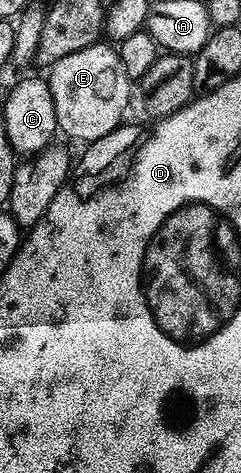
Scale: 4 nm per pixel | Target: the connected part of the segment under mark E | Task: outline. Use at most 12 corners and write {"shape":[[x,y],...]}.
{"shape":[[97,44],[49,77],[59,131],[91,144],[121,129],[134,80]]}

